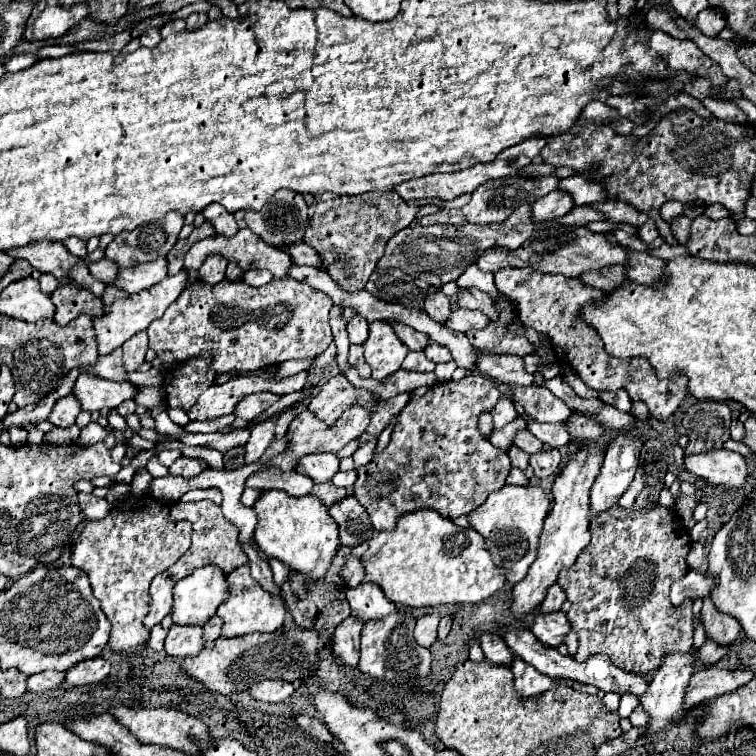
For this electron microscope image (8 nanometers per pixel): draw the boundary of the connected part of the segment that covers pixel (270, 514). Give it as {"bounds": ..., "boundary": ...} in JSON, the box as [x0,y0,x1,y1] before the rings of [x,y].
{"bounds":[254,490,340,580],"boundary":[[[264,490],[254,504],[254,510],[258,514],[254,540],[266,558],[278,558],[288,568],[298,570],[312,580],[320,580],[326,574],[332,558],[336,556],[340,538],[338,524],[330,518],[328,508],[318,498],[294,498],[284,490]]]}

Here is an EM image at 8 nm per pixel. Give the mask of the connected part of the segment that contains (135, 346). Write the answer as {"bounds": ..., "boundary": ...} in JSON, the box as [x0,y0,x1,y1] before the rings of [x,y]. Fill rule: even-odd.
{"bounds":[122,332,148,372],"boundary":[[[138,332],[136,336],[132,336],[130,340],[124,342],[124,346],[122,346],[122,350],[124,350],[124,368],[128,372],[134,372],[144,362],[146,348],[148,348],[148,334],[146,332]]]}

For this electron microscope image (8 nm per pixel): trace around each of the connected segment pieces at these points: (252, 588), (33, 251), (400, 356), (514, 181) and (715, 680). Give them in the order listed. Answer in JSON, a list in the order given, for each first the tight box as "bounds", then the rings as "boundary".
[{"bounds":[216,566,286,636],"boundary":[[[250,566],[236,568],[232,574],[228,574],[228,582],[230,582],[230,596],[216,612],[224,620],[222,636],[242,636],[242,634],[252,634],[252,632],[274,632],[284,624],[284,616],[286,616],[284,600],[280,596],[266,592],[250,576]]]},{"bounds":[8,242,78,280],"boundary":[[[40,242],[40,244],[28,244],[28,248],[10,248],[8,256],[26,258],[36,270],[44,274],[54,274],[58,280],[66,280],[62,276],[66,276],[70,268],[74,268],[78,262],[78,258],[72,256],[62,242],[56,244]]]},{"bounds":[364,320,408,380],"boundary":[[[376,320],[370,324],[370,336],[364,344],[364,360],[372,368],[372,378],[384,380],[394,374],[402,366],[406,354],[408,348],[392,332],[388,322]]]},{"bounds":[420,176,558,226],"boundary":[[[508,176],[508,178],[500,178],[500,180],[490,180],[488,184],[480,184],[474,192],[472,192],[472,200],[464,206],[464,208],[444,208],[440,210],[438,214],[430,214],[430,216],[424,216],[420,222],[422,226],[432,226],[432,224],[448,224],[448,226],[460,226],[464,222],[470,222],[470,224],[492,224],[492,222],[502,222],[506,220],[514,208],[518,208],[520,204],[528,202],[530,198],[538,200],[540,196],[556,190],[558,186],[558,176],[548,176],[548,178],[540,178],[538,180],[528,180],[528,178],[520,178],[520,176]]]},{"bounds":[684,666,754,710],"boundary":[[[716,666],[698,670],[692,674],[690,684],[686,688],[684,710],[690,710],[690,708],[702,704],[704,700],[710,700],[710,698],[716,698],[722,694],[730,694],[730,692],[738,690],[740,686],[748,684],[752,678],[754,676],[750,670],[728,672],[728,670],[720,670]]]}]

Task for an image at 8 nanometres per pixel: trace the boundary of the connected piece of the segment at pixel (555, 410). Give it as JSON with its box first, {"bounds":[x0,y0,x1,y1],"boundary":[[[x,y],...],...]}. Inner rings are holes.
{"bounds":[512,386,572,422],"boundary":[[[512,386],[512,400],[520,402],[524,410],[538,422],[564,422],[572,410],[542,386]]]}

